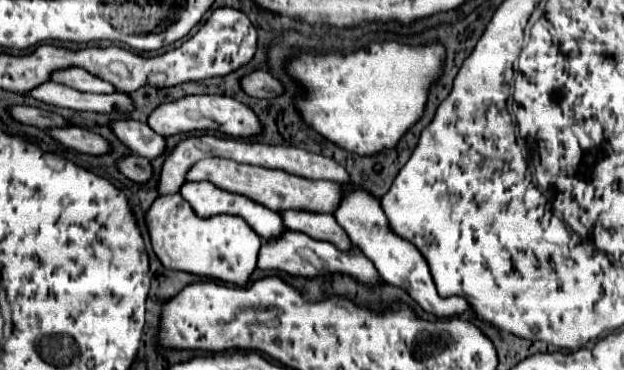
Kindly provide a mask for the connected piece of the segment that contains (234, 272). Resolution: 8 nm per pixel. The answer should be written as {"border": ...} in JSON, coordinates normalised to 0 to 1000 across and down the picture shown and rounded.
{"border":[[[277,522],[258,527],[242,549],[232,581],[232,608],[239,624],[242,668],[268,727],[303,732],[377,770],[393,770],[409,727],[418,641],[386,586],[345,581],[322,592],[287,522]]]}

